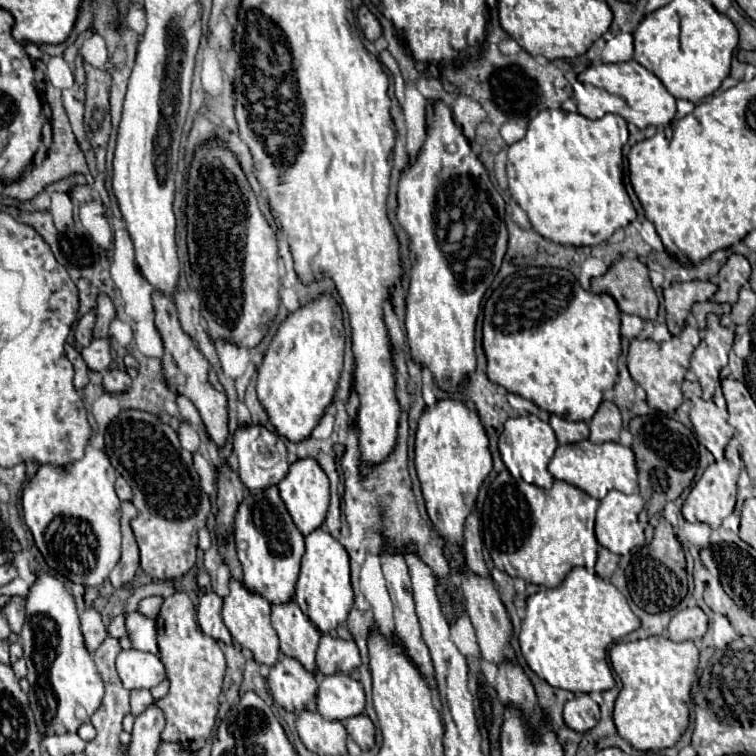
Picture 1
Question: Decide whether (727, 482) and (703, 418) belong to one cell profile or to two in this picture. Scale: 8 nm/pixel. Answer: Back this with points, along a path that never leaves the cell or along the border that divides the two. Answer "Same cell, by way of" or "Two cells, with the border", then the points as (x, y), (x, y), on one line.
Two cells, with the border (703, 445), (713, 454), (716, 461), (721, 461), (723, 458)

